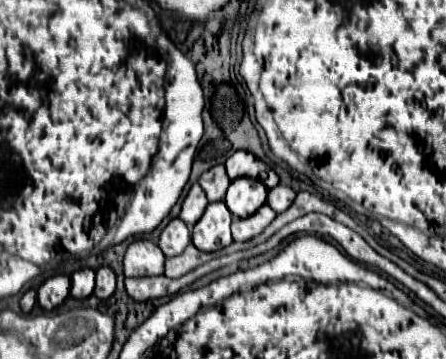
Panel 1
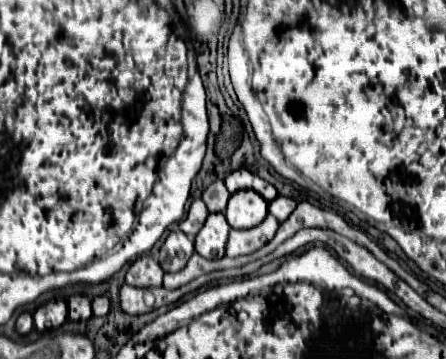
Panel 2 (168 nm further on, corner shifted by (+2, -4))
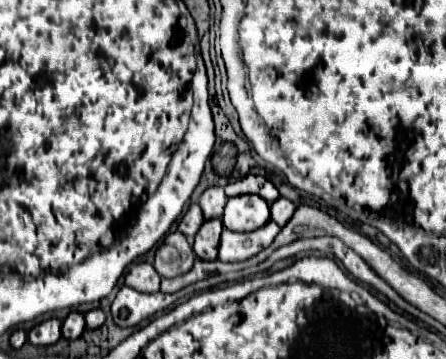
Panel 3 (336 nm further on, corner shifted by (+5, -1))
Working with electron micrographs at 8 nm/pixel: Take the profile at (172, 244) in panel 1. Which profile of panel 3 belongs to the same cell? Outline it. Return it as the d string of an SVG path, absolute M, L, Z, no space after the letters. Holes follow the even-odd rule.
M171 232L165 236L165 240L155 250L155 270L159 276L173 278L183 272L189 272L193 266L195 252L187 238L181 232Z

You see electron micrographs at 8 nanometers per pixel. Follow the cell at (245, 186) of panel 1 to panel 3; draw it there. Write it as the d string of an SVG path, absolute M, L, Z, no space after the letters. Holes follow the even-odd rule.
M241 194L229 198L223 224L235 232L249 232L269 222L269 204L257 194Z

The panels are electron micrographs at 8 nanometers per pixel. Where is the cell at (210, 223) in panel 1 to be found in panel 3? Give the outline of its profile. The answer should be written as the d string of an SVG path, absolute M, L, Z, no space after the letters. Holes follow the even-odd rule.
M219 218L205 220L201 230L195 236L193 250L199 258L203 260L215 260L217 258L217 246L219 246L219 236L223 230L223 222Z

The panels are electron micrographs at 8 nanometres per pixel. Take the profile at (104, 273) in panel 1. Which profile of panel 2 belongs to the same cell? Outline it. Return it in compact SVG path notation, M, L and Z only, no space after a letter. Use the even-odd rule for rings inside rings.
M104 295L94 297L92 299L92 313L94 313L94 317L106 317L110 313L110 301Z

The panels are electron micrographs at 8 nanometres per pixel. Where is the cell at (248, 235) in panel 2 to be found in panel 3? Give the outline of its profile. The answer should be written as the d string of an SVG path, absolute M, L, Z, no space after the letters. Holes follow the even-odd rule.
M269 220L263 228L257 228L253 232L233 232L225 228L219 244L219 260L221 262L247 260L259 254L263 248L267 248L275 240L279 230L281 228L273 220Z

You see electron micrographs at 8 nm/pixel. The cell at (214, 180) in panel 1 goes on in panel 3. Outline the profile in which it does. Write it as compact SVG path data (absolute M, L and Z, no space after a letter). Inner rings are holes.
M221 186L207 188L199 198L199 206L201 206L205 218L223 218L225 204L227 204L227 196Z

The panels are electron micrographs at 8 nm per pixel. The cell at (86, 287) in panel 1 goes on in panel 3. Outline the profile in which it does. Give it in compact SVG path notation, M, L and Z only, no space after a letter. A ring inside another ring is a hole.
M73 310L73 312L65 318L63 328L61 328L61 334L63 334L65 338L79 338L79 336L83 334L83 330L85 330L85 318L83 318L81 312Z

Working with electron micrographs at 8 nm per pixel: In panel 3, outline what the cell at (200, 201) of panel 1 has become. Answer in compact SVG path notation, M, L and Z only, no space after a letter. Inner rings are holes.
M191 204L189 210L185 212L185 216L181 218L177 228L179 228L181 234L185 234L189 240L193 240L193 236L199 232L203 222L205 222L205 218L203 218L203 212L201 212L199 204Z

